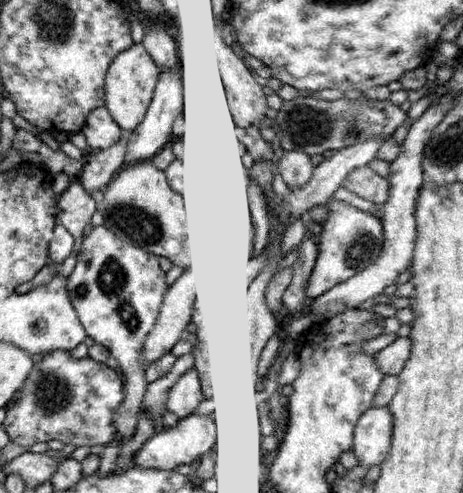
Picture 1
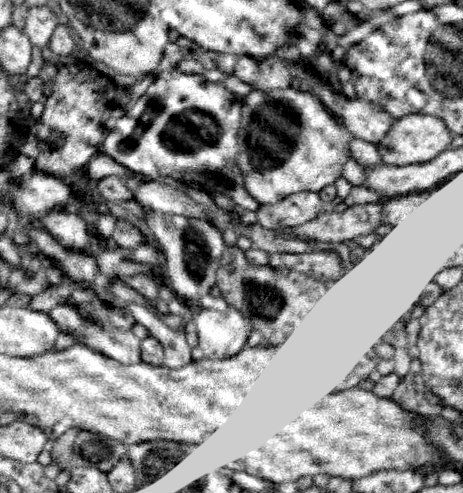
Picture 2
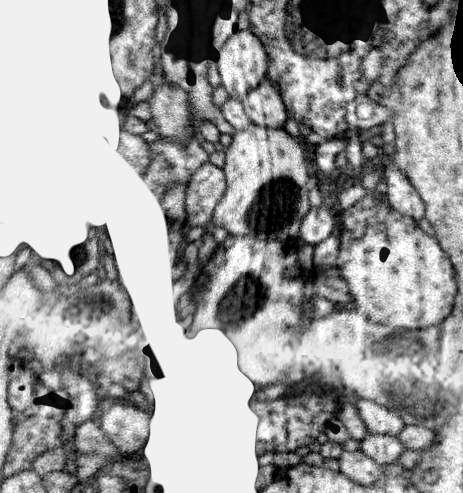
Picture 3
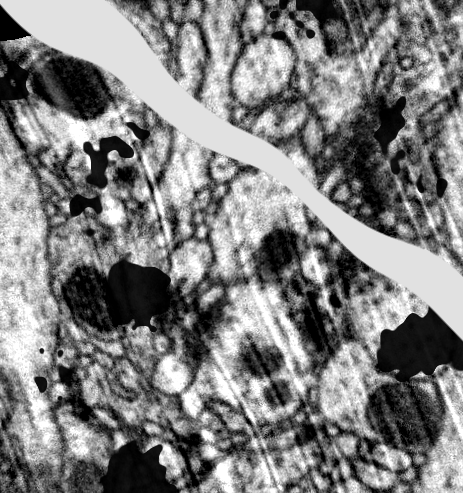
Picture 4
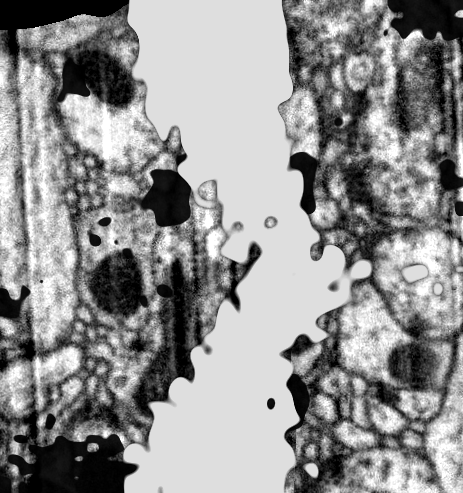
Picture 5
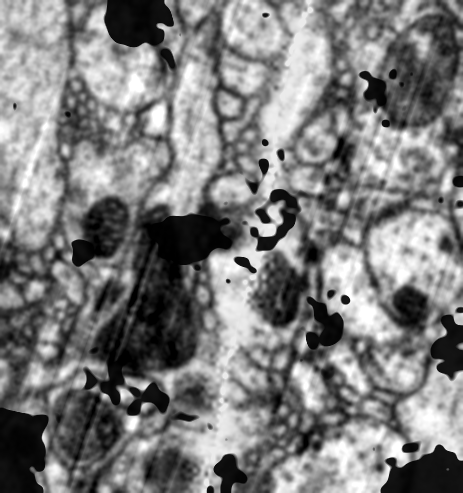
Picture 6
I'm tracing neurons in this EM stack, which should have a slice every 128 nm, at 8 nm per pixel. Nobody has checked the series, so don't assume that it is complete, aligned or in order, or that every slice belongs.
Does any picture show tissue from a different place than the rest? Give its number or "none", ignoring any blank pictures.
none

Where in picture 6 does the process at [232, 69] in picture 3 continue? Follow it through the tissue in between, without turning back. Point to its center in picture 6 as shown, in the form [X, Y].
[247, 24]

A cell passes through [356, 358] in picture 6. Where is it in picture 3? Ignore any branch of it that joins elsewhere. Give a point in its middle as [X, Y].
[385, 450]

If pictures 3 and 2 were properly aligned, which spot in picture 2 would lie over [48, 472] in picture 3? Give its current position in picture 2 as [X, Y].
[42, 311]

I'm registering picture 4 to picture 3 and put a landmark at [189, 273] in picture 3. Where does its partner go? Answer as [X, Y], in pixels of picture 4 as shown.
[193, 341]

